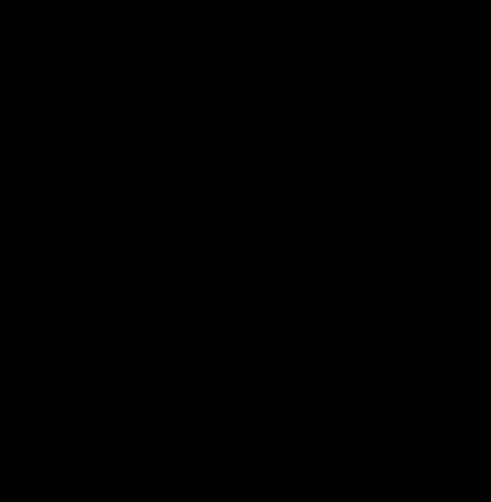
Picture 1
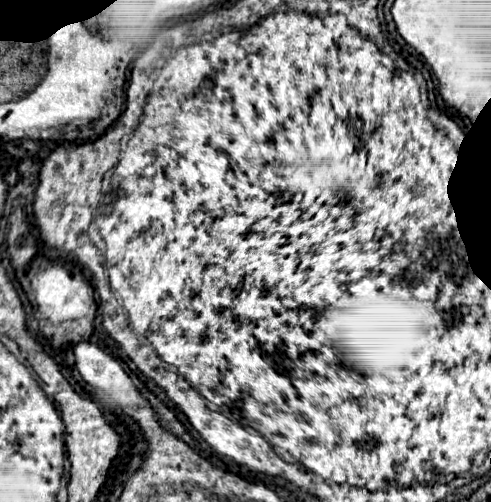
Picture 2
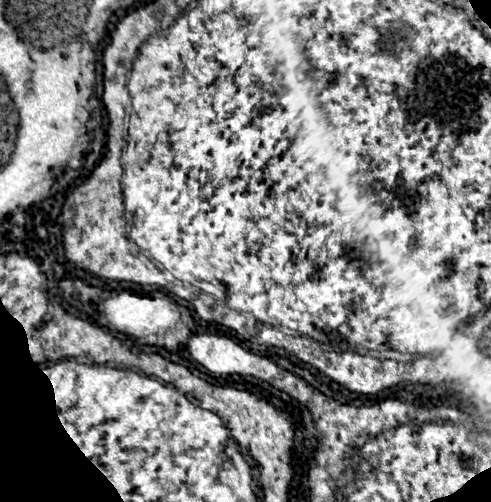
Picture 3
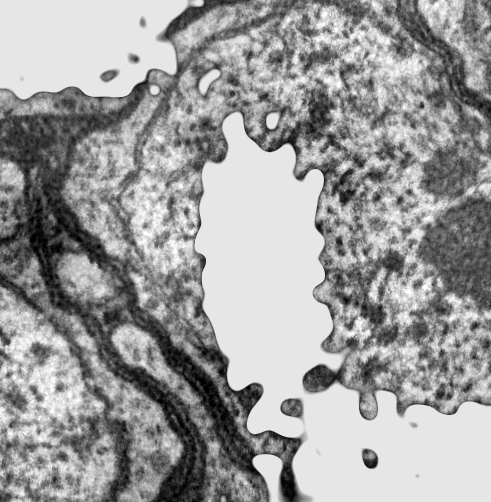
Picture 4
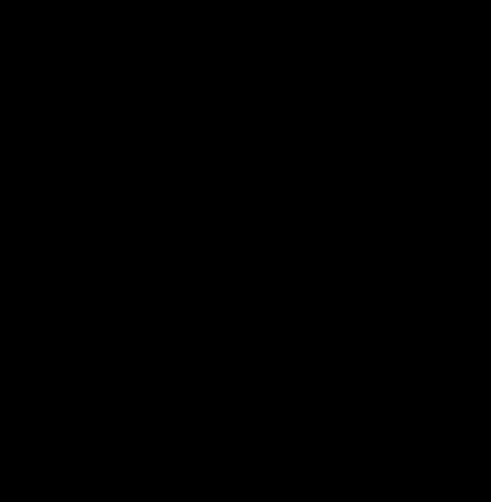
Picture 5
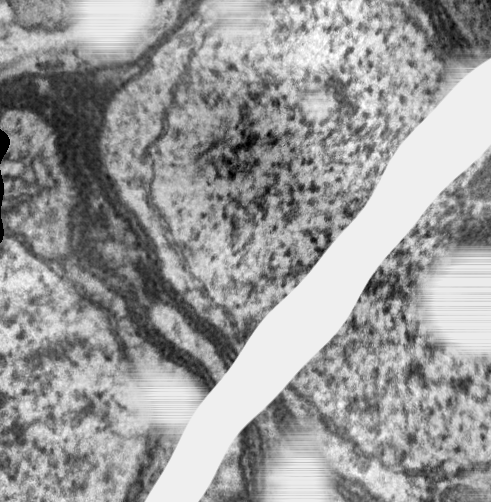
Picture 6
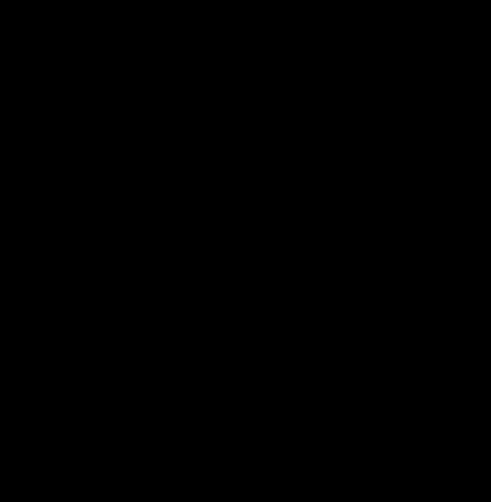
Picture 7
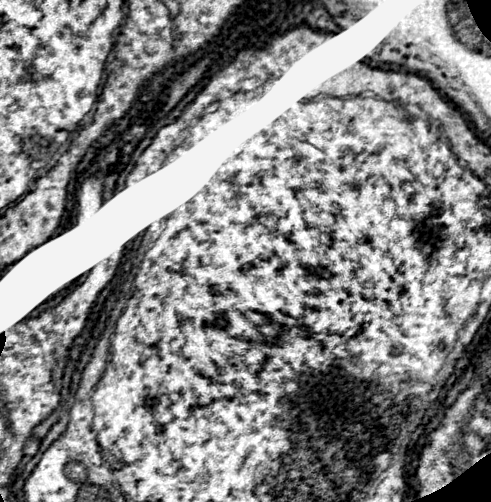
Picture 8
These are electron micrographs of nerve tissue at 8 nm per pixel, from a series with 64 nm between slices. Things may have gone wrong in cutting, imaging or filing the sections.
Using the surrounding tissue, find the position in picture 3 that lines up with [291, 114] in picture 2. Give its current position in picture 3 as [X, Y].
[246, 52]

